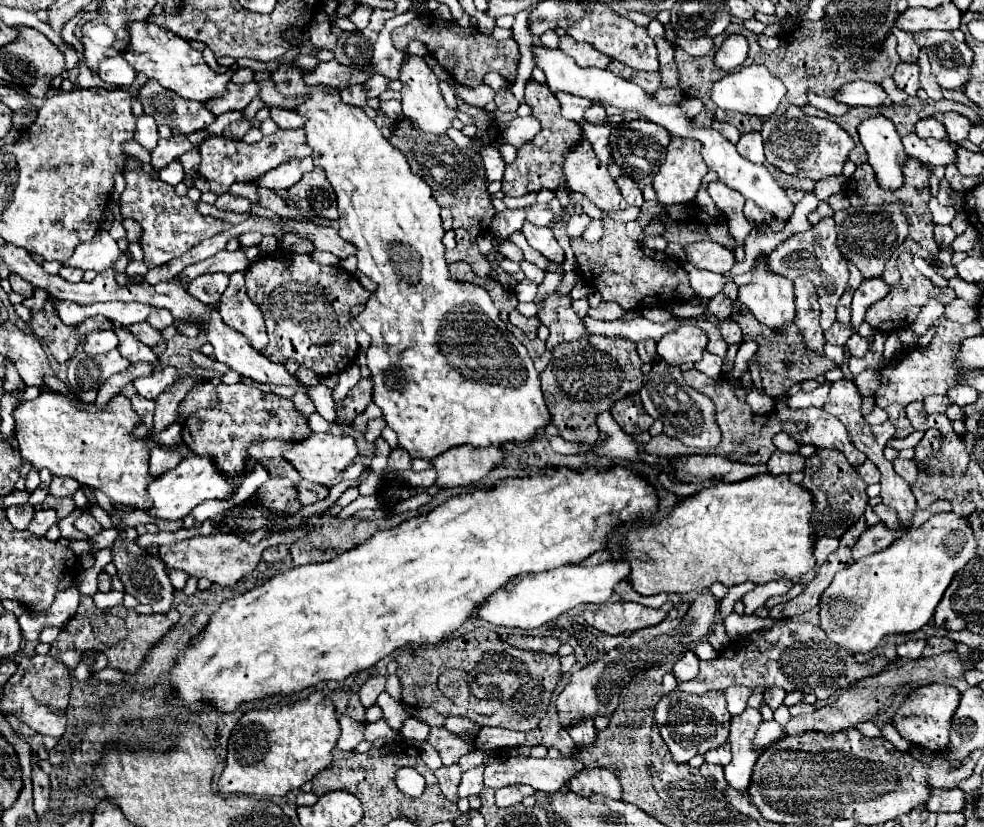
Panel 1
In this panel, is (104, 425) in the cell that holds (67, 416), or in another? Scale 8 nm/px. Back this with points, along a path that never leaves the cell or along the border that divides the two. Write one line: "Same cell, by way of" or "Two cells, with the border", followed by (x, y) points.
Same cell, by way of (86, 423)

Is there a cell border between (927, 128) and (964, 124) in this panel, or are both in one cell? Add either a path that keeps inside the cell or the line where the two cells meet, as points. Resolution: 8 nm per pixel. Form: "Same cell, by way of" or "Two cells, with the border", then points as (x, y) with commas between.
Two cells, with the border (934, 117), (934, 119), (941, 121), (945, 125), (948, 134), (948, 139)

